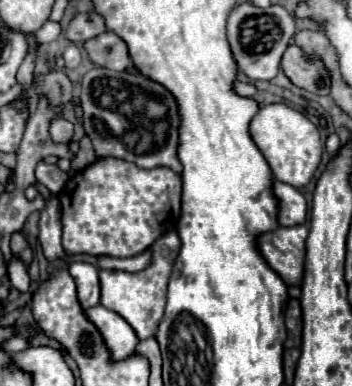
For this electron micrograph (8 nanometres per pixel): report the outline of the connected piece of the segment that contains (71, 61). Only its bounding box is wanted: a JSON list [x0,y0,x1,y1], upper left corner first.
[62,44,80,68]

